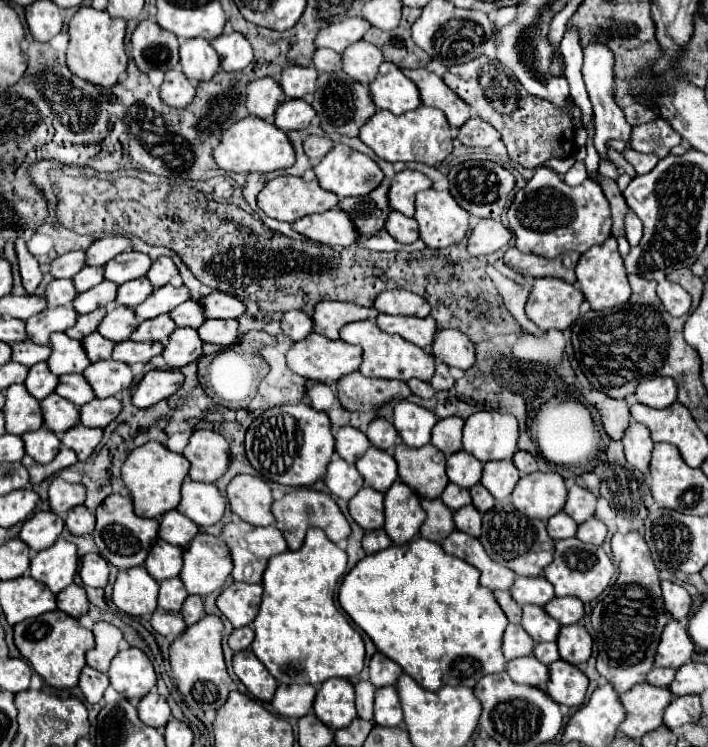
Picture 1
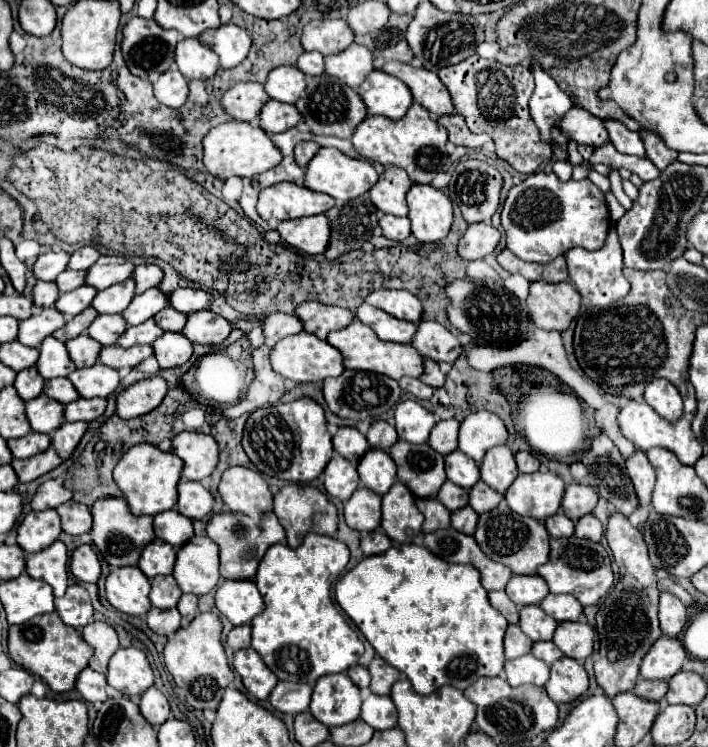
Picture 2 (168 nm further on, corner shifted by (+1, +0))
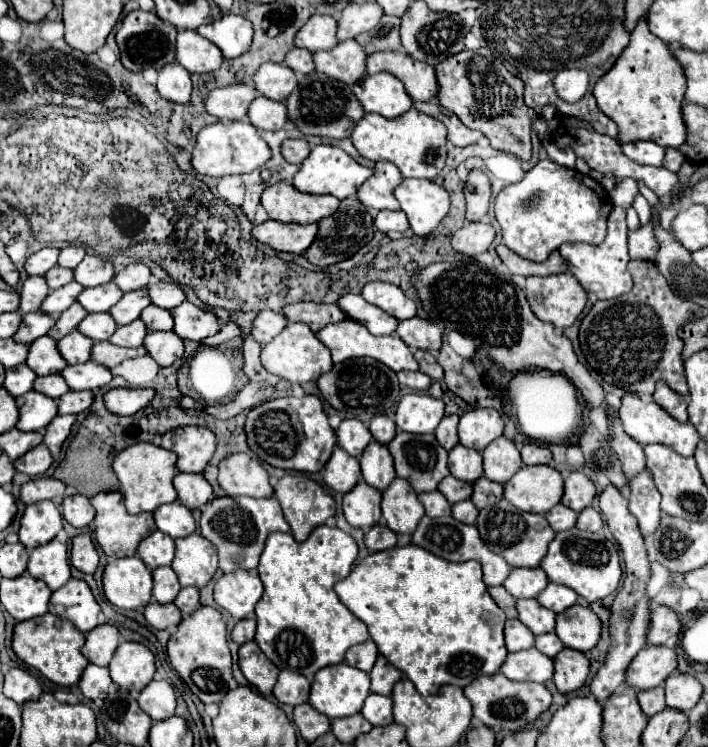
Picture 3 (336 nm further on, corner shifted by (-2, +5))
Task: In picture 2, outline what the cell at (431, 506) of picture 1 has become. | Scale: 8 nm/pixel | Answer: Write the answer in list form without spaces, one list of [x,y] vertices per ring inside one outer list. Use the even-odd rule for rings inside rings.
[[[429,498],[429,500],[417,500],[417,508],[421,510],[421,514],[425,516],[423,522],[423,532],[435,532],[441,528],[449,528],[449,516],[451,512],[437,500],[437,498]]]

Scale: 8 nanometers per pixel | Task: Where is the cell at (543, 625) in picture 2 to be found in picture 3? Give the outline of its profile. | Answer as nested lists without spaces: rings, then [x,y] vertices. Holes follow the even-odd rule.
[[[518,599],[516,609],[518,609],[518,619],[530,631],[534,631],[534,635],[554,631],[554,617],[556,615],[552,611],[540,607],[540,603],[536,599]]]

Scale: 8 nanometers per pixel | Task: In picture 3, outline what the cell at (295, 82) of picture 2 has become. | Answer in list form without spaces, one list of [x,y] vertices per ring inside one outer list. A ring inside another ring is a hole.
[[[264,63],[252,77],[254,87],[260,95],[272,101],[286,101],[288,95],[298,87],[298,77],[284,63]]]

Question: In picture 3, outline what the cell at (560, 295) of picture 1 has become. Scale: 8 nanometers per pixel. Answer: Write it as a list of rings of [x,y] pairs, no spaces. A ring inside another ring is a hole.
[[[572,273],[528,277],[526,297],[536,317],[558,329],[570,327],[586,305],[586,293]]]

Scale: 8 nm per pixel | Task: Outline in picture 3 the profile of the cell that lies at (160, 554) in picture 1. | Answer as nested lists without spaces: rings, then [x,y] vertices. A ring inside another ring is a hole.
[[[154,531],[146,539],[142,539],[138,547],[138,557],[142,557],[142,561],[150,569],[170,565],[174,559],[174,539],[160,531]]]

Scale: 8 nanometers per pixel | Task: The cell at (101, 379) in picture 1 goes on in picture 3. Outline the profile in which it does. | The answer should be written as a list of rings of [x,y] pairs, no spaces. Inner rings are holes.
[[[88,361],[88,363],[80,363],[80,365],[68,365],[62,373],[64,381],[68,383],[68,387],[72,391],[82,391],[82,389],[90,389],[96,391],[100,387],[104,387],[106,383],[110,383],[112,373],[108,367],[102,367],[100,363]]]

